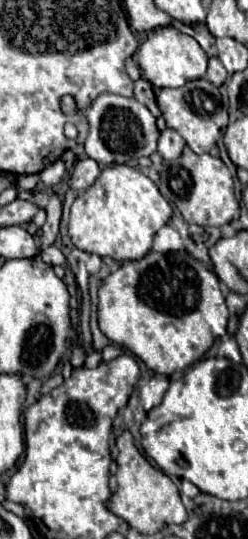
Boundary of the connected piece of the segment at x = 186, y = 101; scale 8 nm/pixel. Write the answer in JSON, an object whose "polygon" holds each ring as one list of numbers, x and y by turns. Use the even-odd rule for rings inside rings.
{"polygon":[[203,78,191,80,181,88,163,88,157,94,157,104,167,126,177,130,193,152,209,152,227,126,227,110,221,104,219,88]]}

